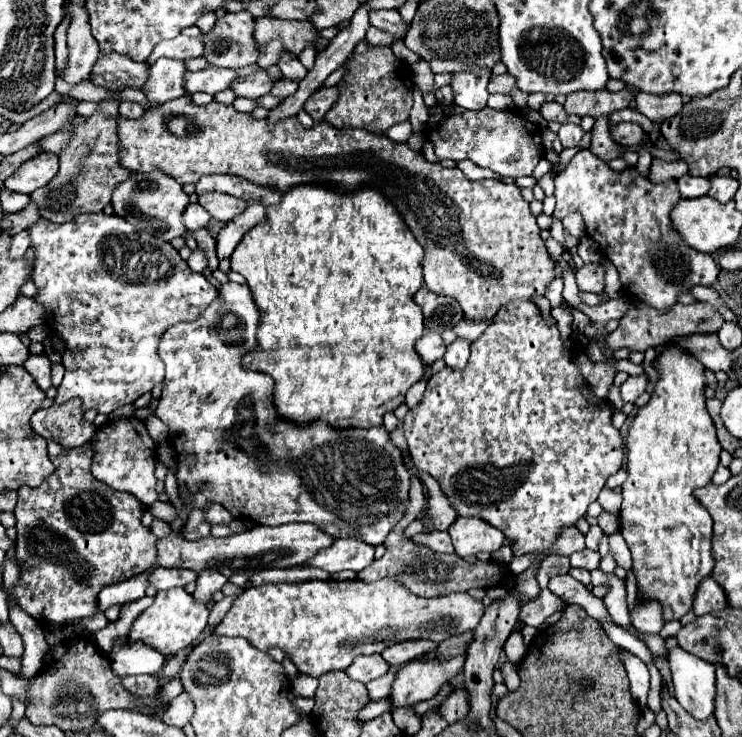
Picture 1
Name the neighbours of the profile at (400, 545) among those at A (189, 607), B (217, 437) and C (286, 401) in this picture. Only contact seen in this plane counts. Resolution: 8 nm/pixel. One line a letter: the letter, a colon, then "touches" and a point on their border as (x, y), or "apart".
A: apart
B: touches (408, 494)
C: apart

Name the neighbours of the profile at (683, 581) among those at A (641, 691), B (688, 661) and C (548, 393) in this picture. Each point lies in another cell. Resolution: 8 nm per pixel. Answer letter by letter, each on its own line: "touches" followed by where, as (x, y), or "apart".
A: apart
B: apart
C: touches (624, 453)

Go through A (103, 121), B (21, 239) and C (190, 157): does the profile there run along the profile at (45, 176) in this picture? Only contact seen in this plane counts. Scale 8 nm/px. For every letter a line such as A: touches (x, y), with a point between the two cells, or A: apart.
A: touches (50, 179)
B: apart
C: apart

